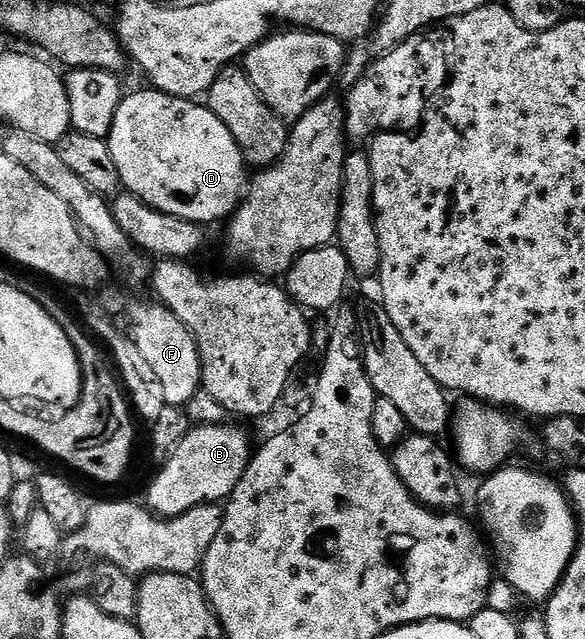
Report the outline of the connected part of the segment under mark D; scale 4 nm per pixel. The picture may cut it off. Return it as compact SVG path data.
M146 90L124 95L113 120L111 133L106 141L117 165L120 185L130 195L144 200L150 208L161 210L173 218L187 220L190 224L210 226L218 220L226 221L235 215L249 188L249 165L237 146L233 134L213 114L211 109L194 99L183 100L164 92Z

